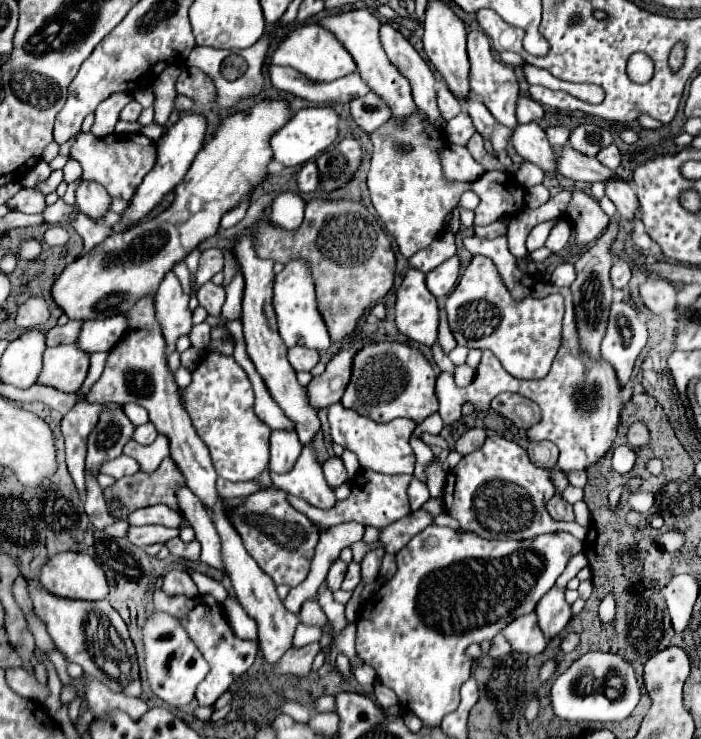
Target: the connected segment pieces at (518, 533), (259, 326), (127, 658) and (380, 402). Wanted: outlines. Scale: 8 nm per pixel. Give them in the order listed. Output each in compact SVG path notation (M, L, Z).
M485 439L481 449L465 455L463 461L459 461L457 467L453 471L449 471L447 485L443 491L443 503L445 503L447 513L459 521L463 531L471 531L471 533L475 533L483 539L491 539L491 541L503 541L503 539L521 541L521 539L531 539L531 537L551 533L551 531L564 531L579 539L585 538L587 529L579 527L574 521L555 521L551 518L545 509L545 503L553 495L555 495L555 487L551 481L551 471L533 465L523 447L519 447L517 443L507 441L507 439Z
M253 229L243 231L235 243L237 245L233 247L233 251L235 251L237 263L243 271L243 277L245 277L245 297L243 297L243 319L241 321L243 321L243 335L247 341L247 353L249 353L251 361L255 363L259 375L263 377L275 403L285 411L285 415L289 415L289 419L295 421L295 431L299 435L299 441L303 445L307 445L319 431L321 423L319 423L317 411L313 411L309 407L309 401L305 397L305 387L299 385L295 371L291 367L291 363L287 361L287 347L277 333L277 319L275 319L275 311L273 311L273 277L275 277L273 261L259 259L255 255Z
M29 579L29 593L35 605L35 613L47 625L47 633L53 639L57 651L65 655L67 661L83 667L85 673L93 675L105 683L111 691L139 697L141 695L141 677L135 645L129 637L127 625L121 615L109 605L109 601L73 601L57 599L55 595L43 591Z
M395 341L365 343L353 359L351 379L341 397L341 405L377 423L389 423L397 417L407 417L419 425L429 415L439 411L435 379L437 375L431 363L417 347L409 347L405 343Z

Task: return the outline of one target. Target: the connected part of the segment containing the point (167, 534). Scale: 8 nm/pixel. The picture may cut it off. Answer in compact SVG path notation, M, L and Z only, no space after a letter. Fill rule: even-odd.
M131 525L127 529L127 541L137 547L147 547L151 543L167 543L177 535L179 535L179 529L169 529L161 525L143 525L143 527Z

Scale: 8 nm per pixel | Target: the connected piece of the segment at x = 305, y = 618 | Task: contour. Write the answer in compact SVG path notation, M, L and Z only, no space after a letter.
M309 599L309 603L305 603L305 607L301 607L299 619L301 619L301 623L313 625L313 627L319 627L319 629L323 629L325 623L327 623L325 613L323 613L323 609L319 607L319 603L315 599Z

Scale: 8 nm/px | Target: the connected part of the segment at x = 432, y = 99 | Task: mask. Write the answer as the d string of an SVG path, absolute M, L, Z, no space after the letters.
M391 25L381 27L381 43L389 61L409 79L413 89L413 99L417 107L427 115L427 119L439 129L445 129L445 119L437 109L435 75L427 61L413 49L413 45Z

